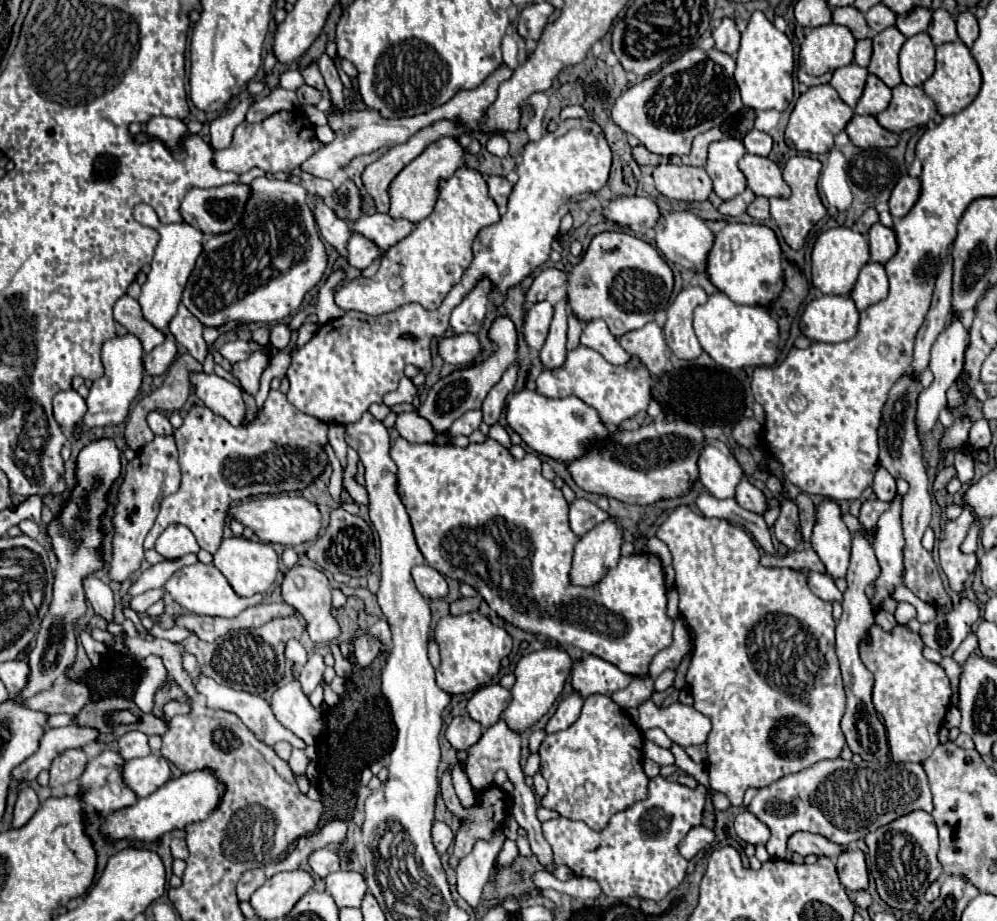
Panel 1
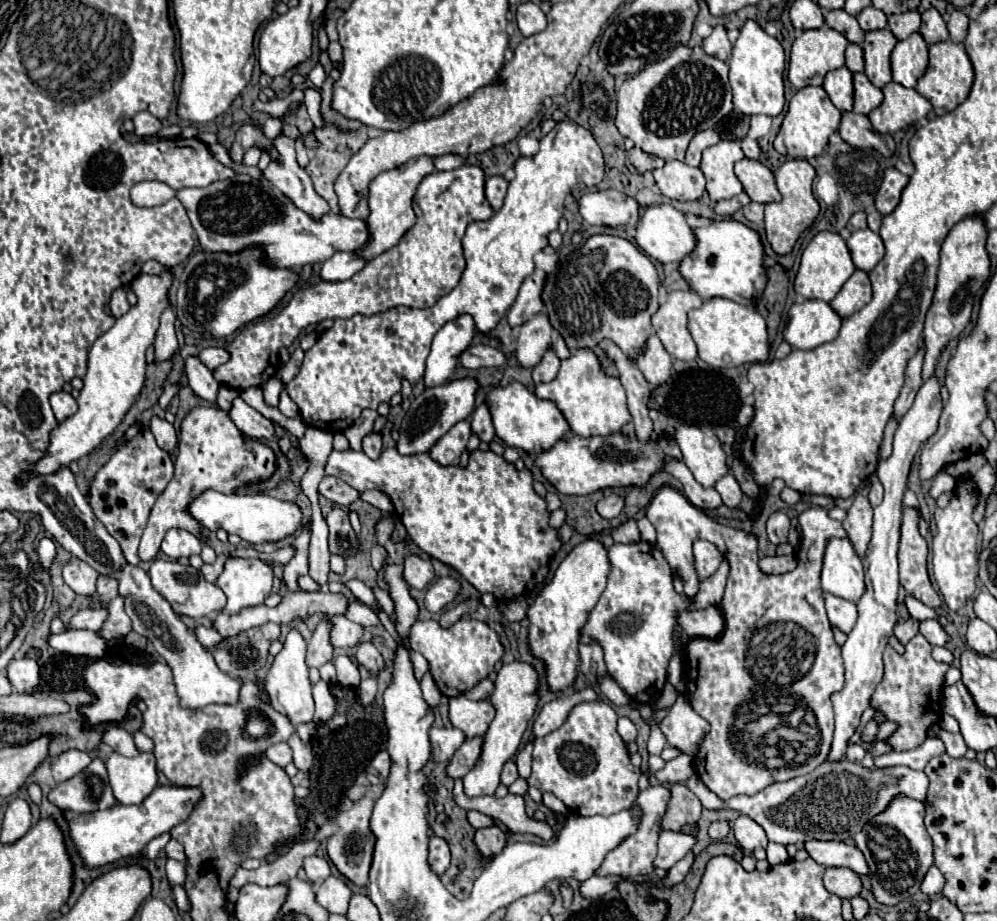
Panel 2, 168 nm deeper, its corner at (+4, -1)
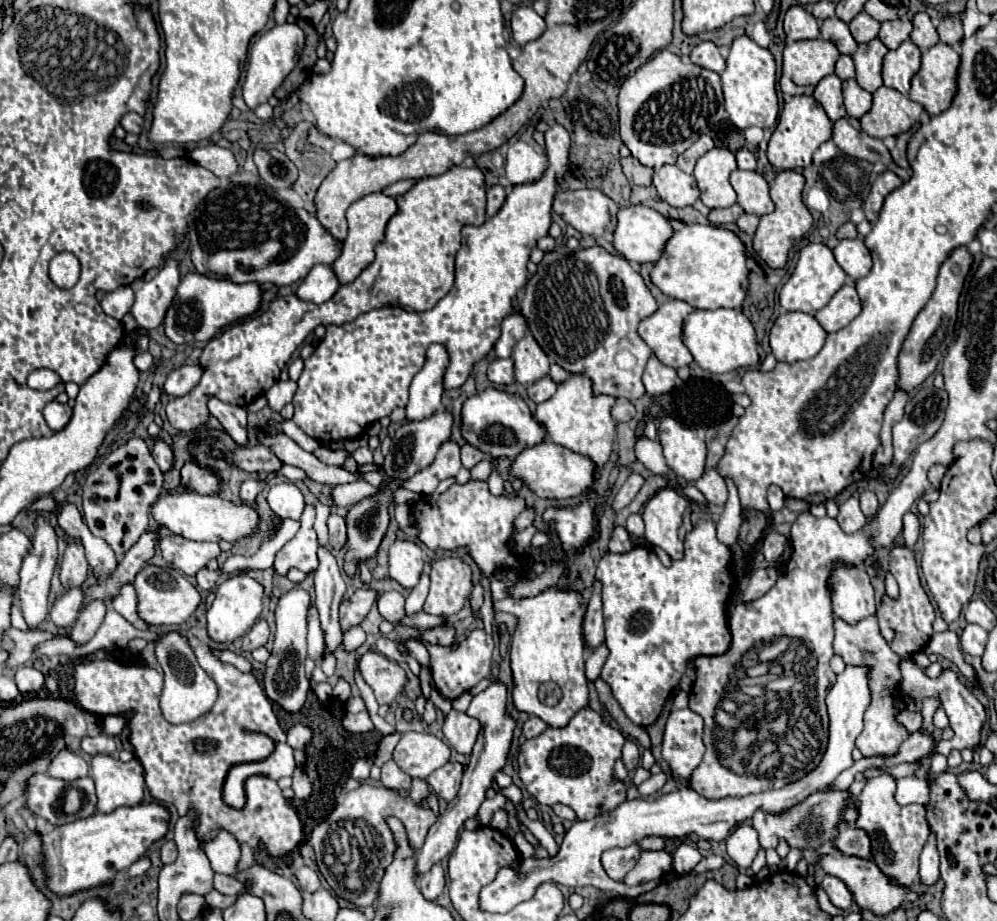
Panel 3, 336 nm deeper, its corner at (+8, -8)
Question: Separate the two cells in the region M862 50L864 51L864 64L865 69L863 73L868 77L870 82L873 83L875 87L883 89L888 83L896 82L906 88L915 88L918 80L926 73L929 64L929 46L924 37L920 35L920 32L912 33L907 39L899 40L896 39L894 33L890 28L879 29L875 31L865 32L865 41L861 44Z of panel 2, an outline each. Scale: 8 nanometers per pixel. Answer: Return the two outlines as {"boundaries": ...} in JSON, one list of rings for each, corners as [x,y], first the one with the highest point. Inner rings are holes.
{"boundaries":[[[[890,28],[865,32],[865,41],[861,44],[865,64],[863,73],[875,87],[883,89],[893,82],[891,54],[898,40]]],[[[920,32],[898,40],[891,54],[893,82],[906,88],[915,88],[926,73],[929,64],[929,46]]]]}

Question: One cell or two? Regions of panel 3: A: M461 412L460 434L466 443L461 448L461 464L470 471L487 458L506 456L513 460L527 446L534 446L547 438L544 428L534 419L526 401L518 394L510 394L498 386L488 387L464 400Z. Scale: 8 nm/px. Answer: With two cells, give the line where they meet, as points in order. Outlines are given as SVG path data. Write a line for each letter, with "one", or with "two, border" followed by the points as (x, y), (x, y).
A: two, border (466, 443), (470, 443), (488, 457)

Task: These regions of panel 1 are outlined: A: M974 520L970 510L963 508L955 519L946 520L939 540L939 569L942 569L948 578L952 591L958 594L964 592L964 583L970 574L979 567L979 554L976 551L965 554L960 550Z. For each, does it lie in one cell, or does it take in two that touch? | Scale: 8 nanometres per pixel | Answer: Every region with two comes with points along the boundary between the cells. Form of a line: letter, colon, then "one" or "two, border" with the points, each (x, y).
A: one

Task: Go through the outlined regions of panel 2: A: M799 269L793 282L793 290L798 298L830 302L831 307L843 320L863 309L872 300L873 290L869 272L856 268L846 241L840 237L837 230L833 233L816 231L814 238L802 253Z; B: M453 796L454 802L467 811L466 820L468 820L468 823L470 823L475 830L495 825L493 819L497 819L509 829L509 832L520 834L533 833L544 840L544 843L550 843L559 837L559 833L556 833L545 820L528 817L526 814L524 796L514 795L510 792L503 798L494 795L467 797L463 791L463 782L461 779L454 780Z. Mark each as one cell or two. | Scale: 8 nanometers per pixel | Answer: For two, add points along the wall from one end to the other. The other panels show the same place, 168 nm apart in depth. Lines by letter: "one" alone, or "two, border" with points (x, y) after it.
A: two, border (857, 269), (841, 286), (828, 301)
B: two, border (467, 812), (470, 809), (475, 809), (493, 818)

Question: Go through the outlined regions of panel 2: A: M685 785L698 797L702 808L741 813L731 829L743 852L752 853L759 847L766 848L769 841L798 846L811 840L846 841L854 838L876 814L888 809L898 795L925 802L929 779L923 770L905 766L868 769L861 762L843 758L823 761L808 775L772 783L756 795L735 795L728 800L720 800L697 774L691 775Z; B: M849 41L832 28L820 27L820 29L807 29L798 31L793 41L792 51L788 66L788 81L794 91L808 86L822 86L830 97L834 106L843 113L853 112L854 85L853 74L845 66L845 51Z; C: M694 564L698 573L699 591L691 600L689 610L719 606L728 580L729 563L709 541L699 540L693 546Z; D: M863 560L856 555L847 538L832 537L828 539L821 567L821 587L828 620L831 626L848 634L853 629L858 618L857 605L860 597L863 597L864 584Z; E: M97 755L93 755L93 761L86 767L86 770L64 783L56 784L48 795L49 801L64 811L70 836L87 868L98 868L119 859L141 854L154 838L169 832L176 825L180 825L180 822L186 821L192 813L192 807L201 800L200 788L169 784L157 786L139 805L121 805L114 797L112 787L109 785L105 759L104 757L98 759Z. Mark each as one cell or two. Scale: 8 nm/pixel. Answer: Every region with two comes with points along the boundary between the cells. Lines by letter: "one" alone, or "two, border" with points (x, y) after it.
A: two, border (741, 814), (749, 816), (763, 830), (768, 841)
B: two, border (845, 66), (830, 70), (823, 77), (821, 85)
C: two, border (723, 560), (712, 574), (700, 581)
D: two, border (823, 592), (826, 591), (833, 595), (841, 596), (854, 604)
E: two, border (118, 803), (110, 808), (93, 810), (91, 812), (82, 813), (68, 809), (64, 812)

